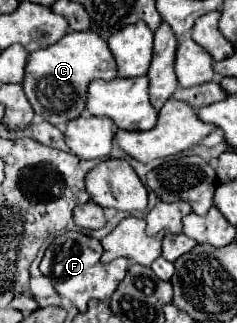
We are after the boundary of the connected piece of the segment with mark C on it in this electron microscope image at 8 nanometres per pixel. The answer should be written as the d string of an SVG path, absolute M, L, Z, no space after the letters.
M70 31L58 43L30 53L30 61L26 61L26 77L22 81L22 89L36 115L52 125L66 125L70 119L84 115L88 83L92 79L110 81L114 77L116 61L106 41L92 31Z

